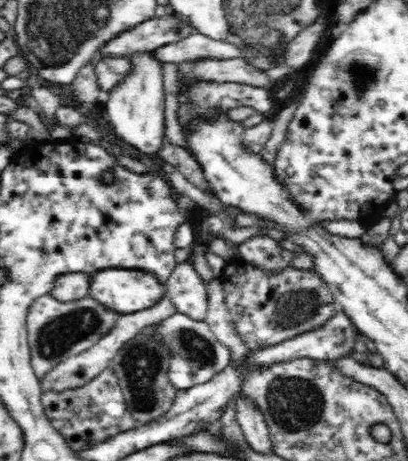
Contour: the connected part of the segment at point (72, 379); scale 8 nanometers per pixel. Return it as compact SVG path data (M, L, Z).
M166 293L159 299L159 302L156 302L149 308L141 309L131 314L119 314L116 323L92 347L62 361L52 371L48 371L46 377L40 379L42 391L54 390L54 392L59 392L84 385L94 376L97 376L104 368L110 367L110 361L116 357L116 352L140 330L152 327L156 322L160 323L176 312L176 306L172 304L170 296Z

